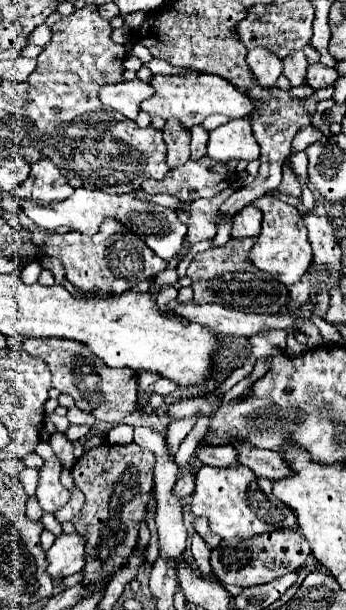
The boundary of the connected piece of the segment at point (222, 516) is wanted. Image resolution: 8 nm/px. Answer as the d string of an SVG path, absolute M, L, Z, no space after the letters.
M203 464L197 472L189 508L193 516L205 516L211 530L221 538L251 538L267 530L297 528L293 510L283 506L283 502L271 494L271 480L257 478L247 466L241 464L229 468L213 468Z

